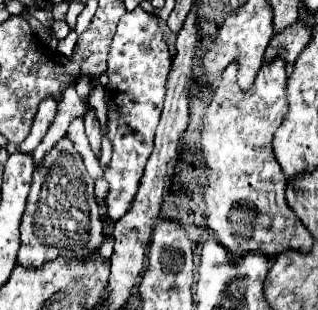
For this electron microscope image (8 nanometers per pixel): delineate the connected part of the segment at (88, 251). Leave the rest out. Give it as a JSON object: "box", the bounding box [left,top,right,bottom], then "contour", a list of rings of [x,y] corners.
{"box":[17,136,103,270],"contour":[[[63,136],[57,146],[47,152],[43,164],[33,176],[33,190],[27,198],[27,208],[21,220],[21,246],[17,264],[27,270],[37,270],[45,262],[59,256],[67,260],[85,260],[95,254],[103,244],[103,228],[99,208],[93,194],[93,180],[89,178],[83,158],[75,152],[73,144]]]}

